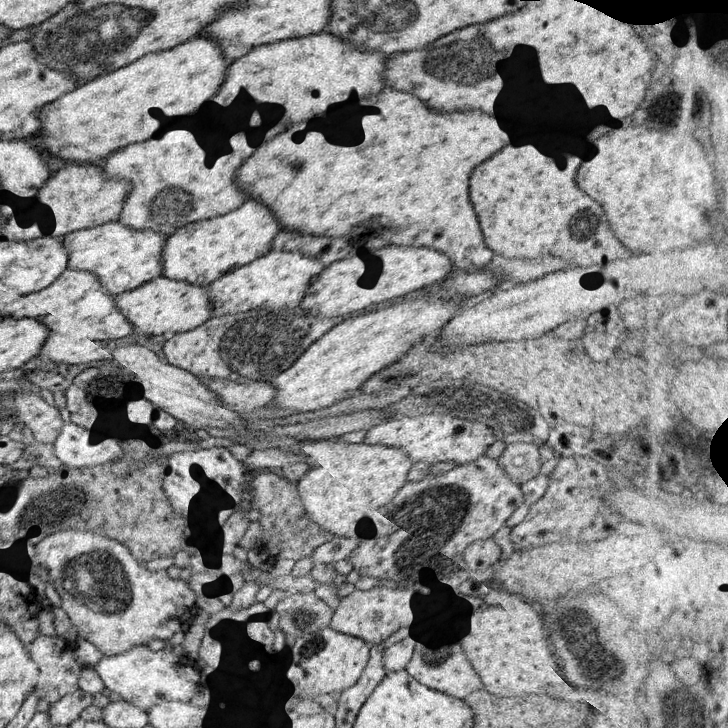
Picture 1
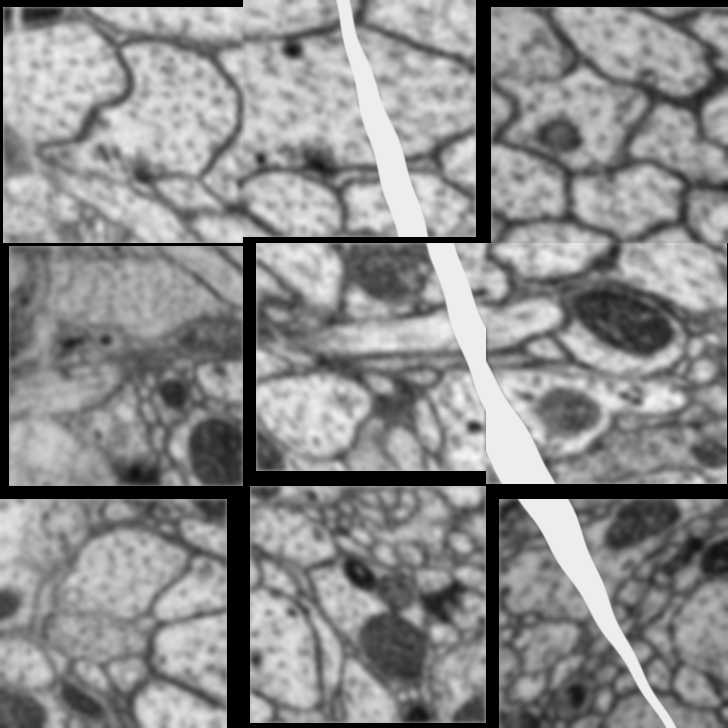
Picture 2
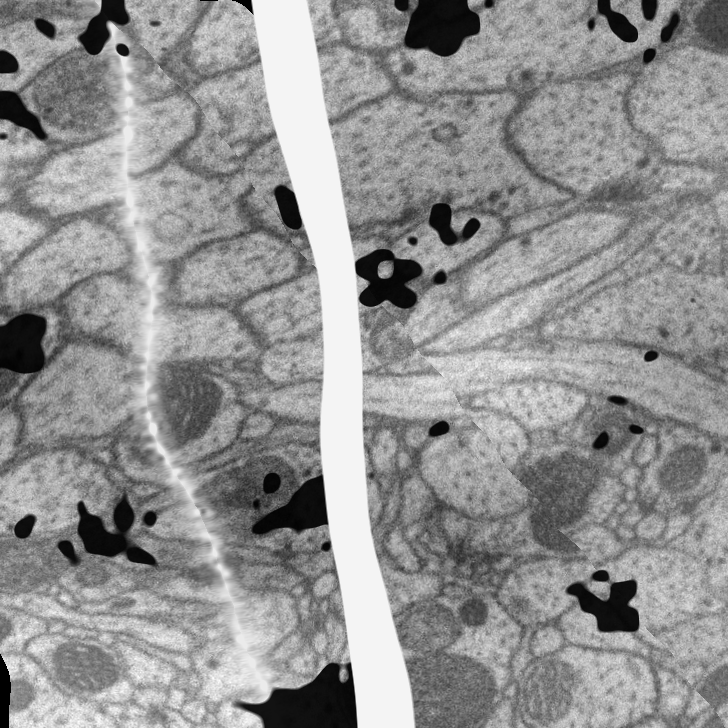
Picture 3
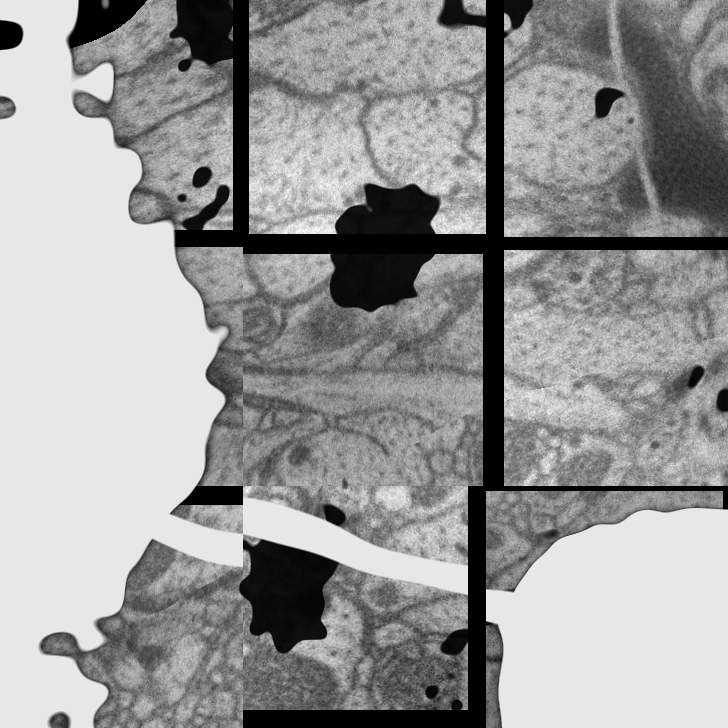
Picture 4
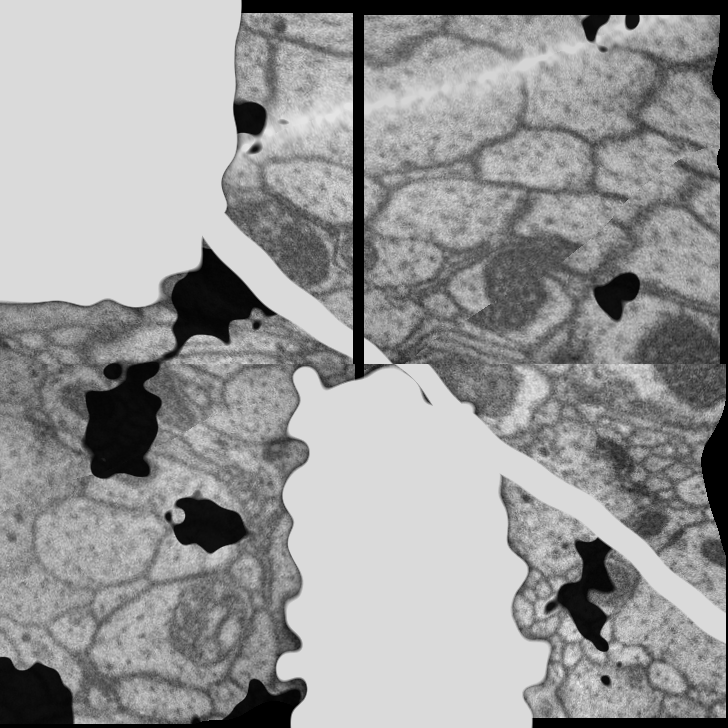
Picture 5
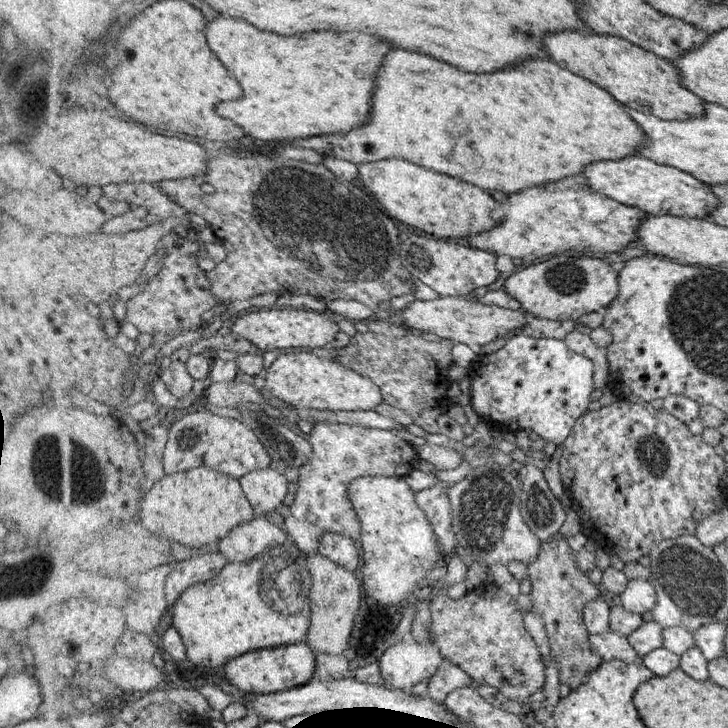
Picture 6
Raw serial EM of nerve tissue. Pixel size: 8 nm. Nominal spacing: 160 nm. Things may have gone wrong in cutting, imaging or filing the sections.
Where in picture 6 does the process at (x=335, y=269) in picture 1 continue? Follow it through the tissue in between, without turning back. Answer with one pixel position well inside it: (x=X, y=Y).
(x=435, y=206)

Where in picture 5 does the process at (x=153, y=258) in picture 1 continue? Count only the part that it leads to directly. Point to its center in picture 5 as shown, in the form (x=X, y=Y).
(x=641, y=169)

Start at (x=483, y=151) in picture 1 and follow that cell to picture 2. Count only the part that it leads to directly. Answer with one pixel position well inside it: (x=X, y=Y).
(x=334, y=102)

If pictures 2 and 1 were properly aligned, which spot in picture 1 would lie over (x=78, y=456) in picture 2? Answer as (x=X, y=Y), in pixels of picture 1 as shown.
(x=588, y=551)

